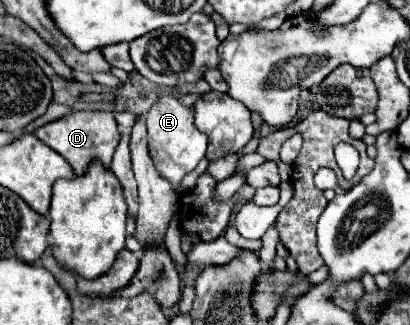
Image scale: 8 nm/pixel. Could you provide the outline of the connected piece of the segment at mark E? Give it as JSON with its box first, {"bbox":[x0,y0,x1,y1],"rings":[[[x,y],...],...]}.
{"bbox":[145,96,207,190],"rings":[[[161,96],[151,110],[145,114],[147,136],[149,136],[149,154],[157,172],[171,182],[173,190],[179,190],[187,172],[191,172],[203,158],[207,150],[207,136],[199,132],[193,124],[193,108],[183,106],[177,98]]]}

